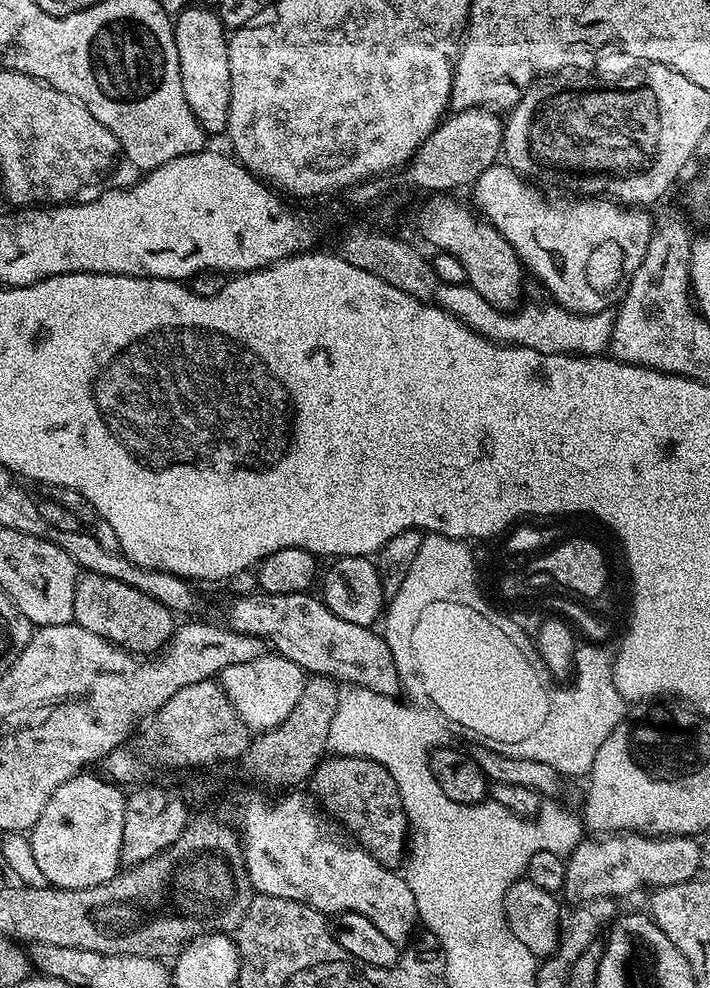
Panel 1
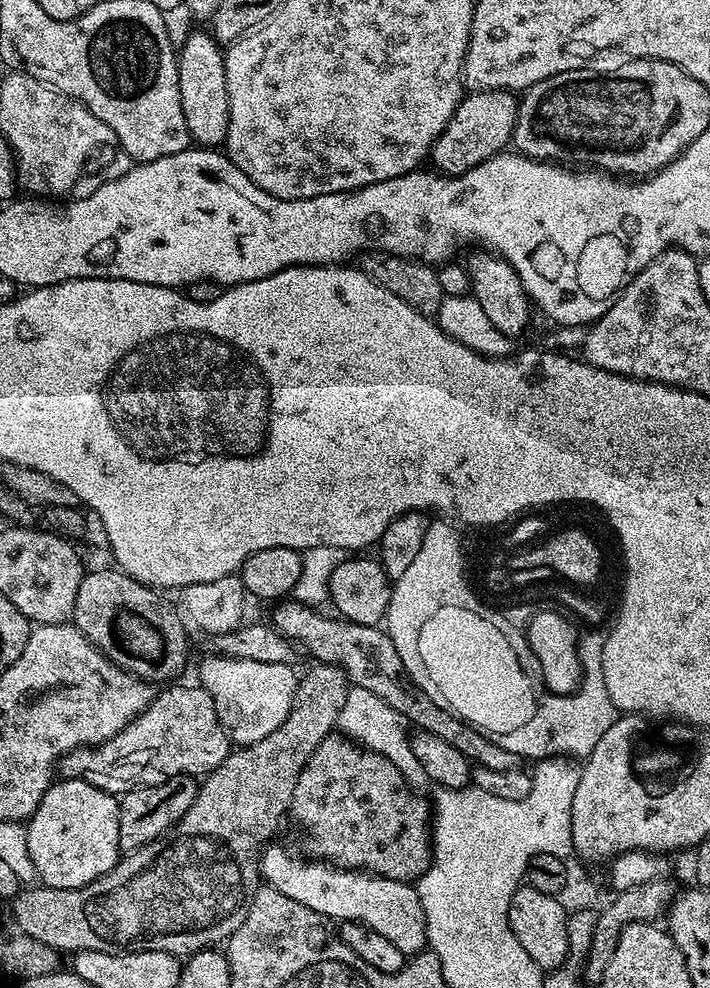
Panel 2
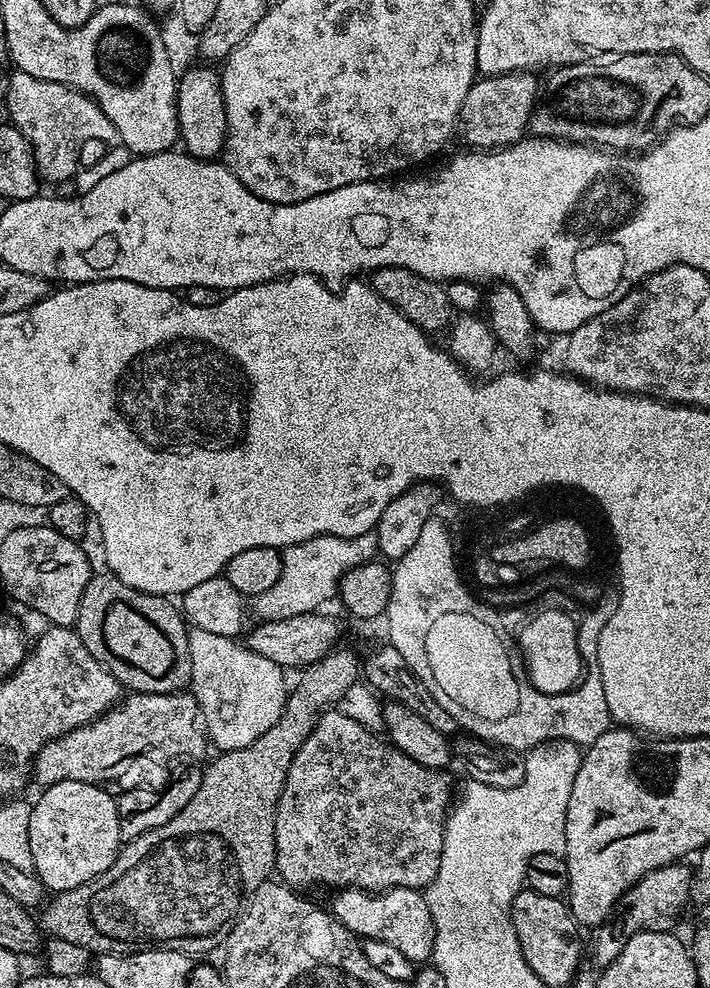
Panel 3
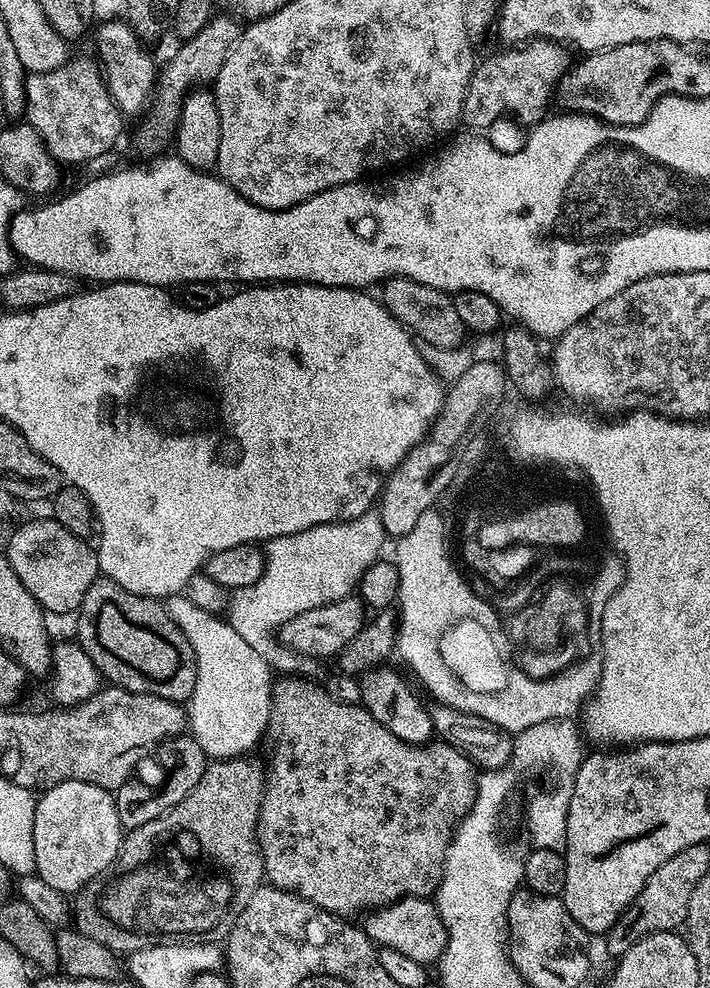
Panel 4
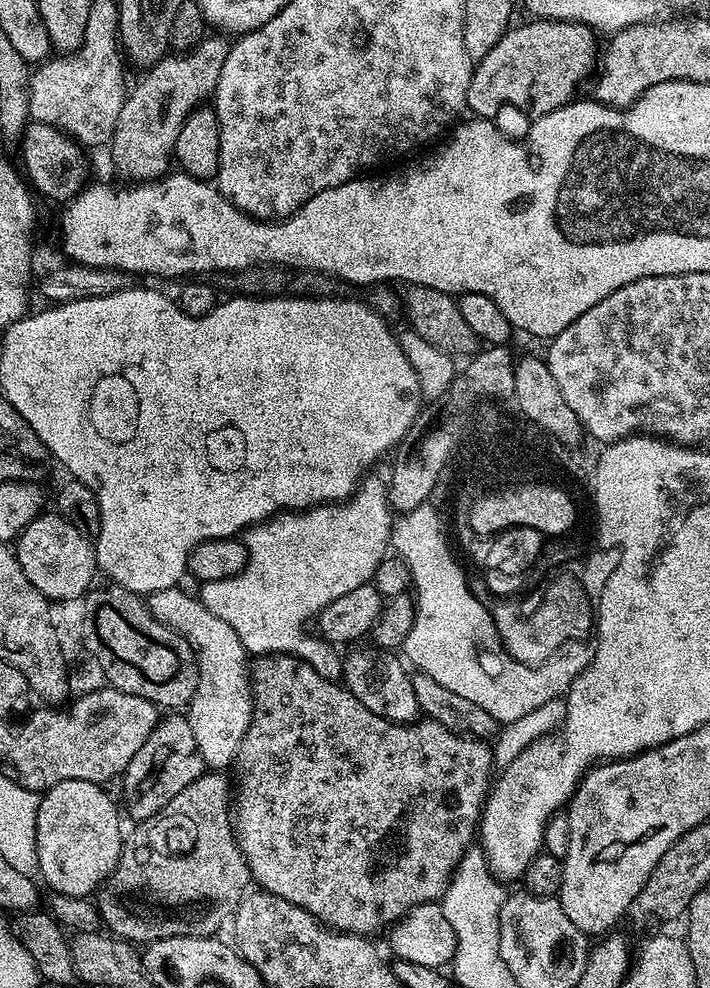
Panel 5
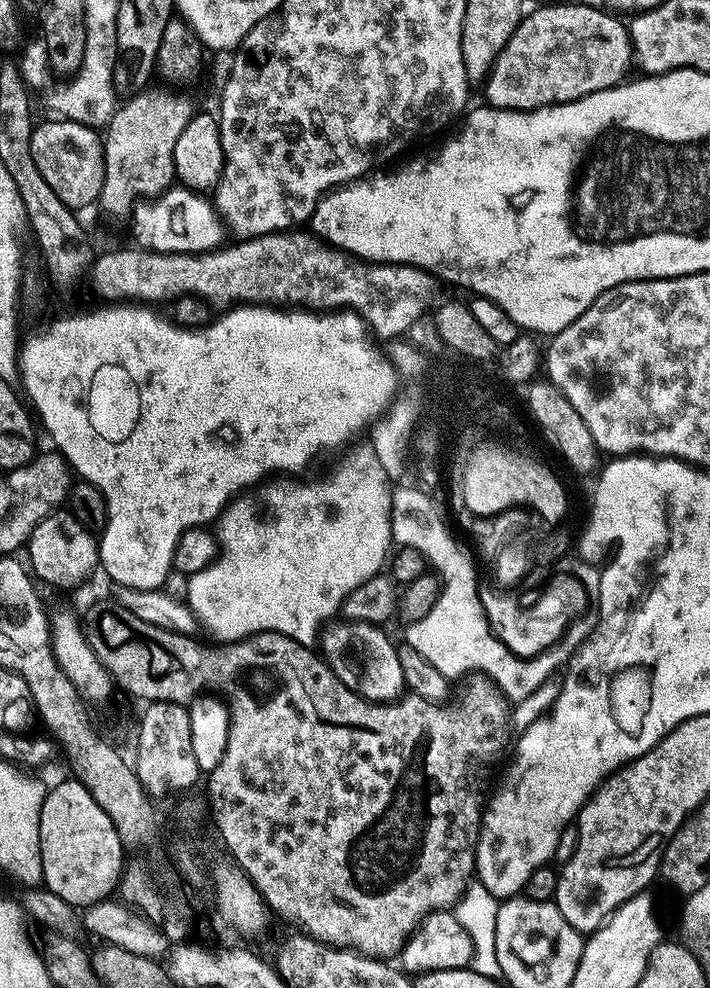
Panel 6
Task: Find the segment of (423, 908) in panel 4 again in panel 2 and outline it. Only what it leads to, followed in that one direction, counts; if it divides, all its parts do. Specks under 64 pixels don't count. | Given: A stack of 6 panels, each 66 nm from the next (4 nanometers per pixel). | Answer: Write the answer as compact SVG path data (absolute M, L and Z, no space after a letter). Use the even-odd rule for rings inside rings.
M269 843L260 853L260 874L267 887L286 894L286 898L294 898L294 902L302 902L302 906L310 906L310 910L329 921L349 920L384 935L402 950L406 958L425 951L428 944L426 918L422 902L411 883L373 876L355 868L338 868L315 858L299 860L294 853L276 843Z

